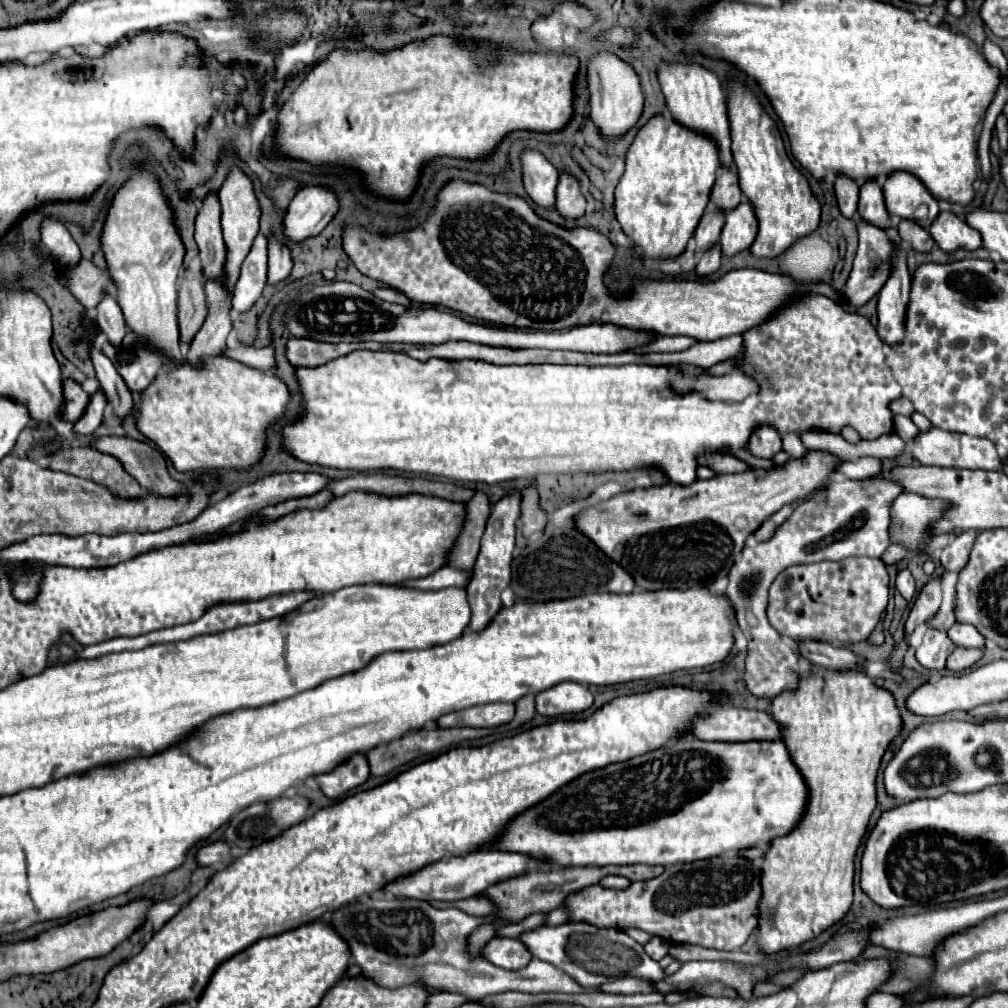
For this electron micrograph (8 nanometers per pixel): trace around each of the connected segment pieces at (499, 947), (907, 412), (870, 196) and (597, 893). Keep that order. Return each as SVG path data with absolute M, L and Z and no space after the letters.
M507 937L491 939L485 945L483 955L503 969L521 969L531 961L531 953L527 951L527 947L519 939L507 939Z
M905 397L905 399L897 399L893 405L891 405L891 411L895 411L895 415L905 415L905 417L911 417L915 413L915 407L911 405L911 401Z
M863 183L859 191L859 217L879 229L891 229L891 217L883 203L883 191L879 183Z
M733 853L683 865L667 865L663 875L649 881L635 881L625 891L595 885L565 899L571 919L585 919L599 927L639 927L665 941L721 951L739 949L753 929L757 929L759 903L761 869L753 869L747 857Z

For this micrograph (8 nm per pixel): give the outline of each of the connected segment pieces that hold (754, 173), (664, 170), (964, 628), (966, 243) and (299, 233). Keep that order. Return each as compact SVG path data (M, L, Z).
M731 83L727 95L733 141L731 151L739 173L739 187L743 197L753 205L753 213L759 221L759 233L751 245L751 253L759 259L773 259L785 253L797 239L811 235L819 227L821 207L813 197L807 179L787 157L777 123L761 109L751 89L741 83Z
M655 115L643 125L625 159L625 173L615 189L615 215L623 233L641 249L643 259L679 257L707 207L719 169L719 153L707 139L683 131L679 123Z
M955 623L949 631L947 631L949 639L957 645L957 647L965 647L965 649L981 649L985 651L985 639L983 635L979 635L979 631L973 625L965 625L965 623Z
M941 211L939 217L933 221L933 225L929 227L929 233L935 239L935 243L947 253L951 253L955 249L969 249L969 251L973 251L973 249L981 247L979 231L971 229L953 211Z
M299 189L283 217L283 235L293 243L317 237L333 219L337 207L337 195L331 189Z

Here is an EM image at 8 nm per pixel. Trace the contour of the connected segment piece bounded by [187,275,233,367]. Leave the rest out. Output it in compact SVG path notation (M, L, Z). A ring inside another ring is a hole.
M225 275L219 283L205 283L209 315L189 345L187 363L191 367L199 367L205 357L221 357L227 347L227 335L231 331L231 305L227 289L223 287Z

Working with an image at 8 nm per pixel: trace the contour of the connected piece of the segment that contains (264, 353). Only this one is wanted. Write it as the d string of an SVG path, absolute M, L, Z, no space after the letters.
M241 345L237 349L225 349L225 357L231 357L235 361L241 361L245 365L251 365L255 369L261 369L261 371L277 377L277 361L275 361L275 349L273 347L253 349L253 347Z

